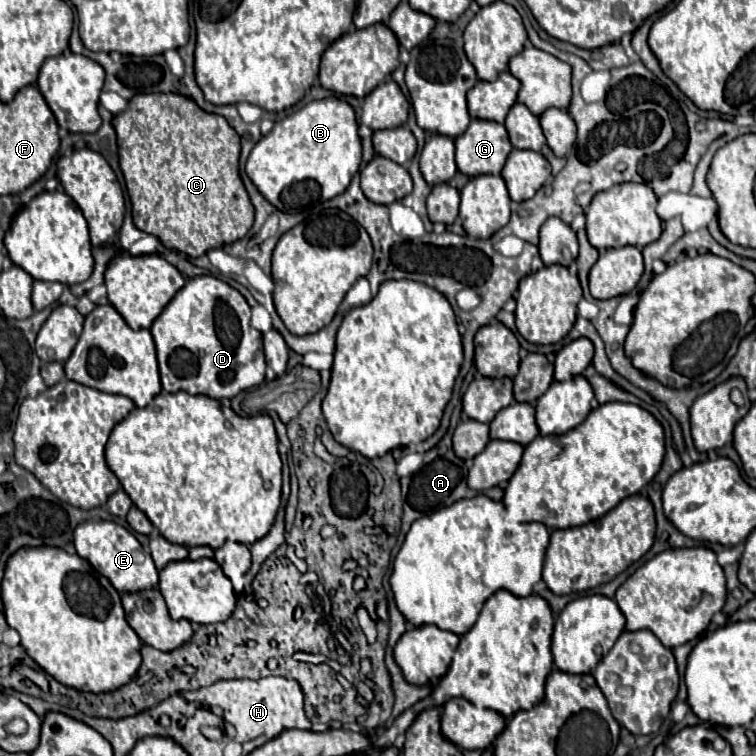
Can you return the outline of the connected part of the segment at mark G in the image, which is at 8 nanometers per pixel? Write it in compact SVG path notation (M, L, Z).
M471 120L465 134L455 138L457 170L467 176L499 176L513 150L503 124L491 120Z

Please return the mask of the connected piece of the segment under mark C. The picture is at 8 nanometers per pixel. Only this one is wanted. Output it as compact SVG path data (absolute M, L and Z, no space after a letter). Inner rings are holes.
M137 94L129 100L129 106L125 112L113 116L113 128L117 132L117 142L119 142L119 166L123 170L123 178L125 178L125 186L127 186L127 194L129 194L129 200L131 200L131 208L133 208L133 224L147 232L147 234L153 234L161 240L161 244L165 248L171 248L171 250L179 250L183 252L185 256L189 258L197 258L197 256L203 256L207 250L211 248L221 248L225 244L233 244L235 240L243 238L249 228L253 226L253 204L249 202L249 196L245 192L245 186L239 178L239 136L237 132L229 126L229 122L219 116L219 114L209 114L205 110L201 110L191 98L185 98L181 94Z

